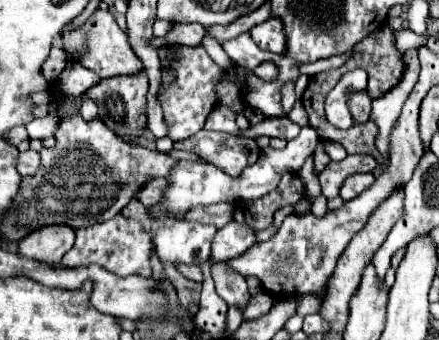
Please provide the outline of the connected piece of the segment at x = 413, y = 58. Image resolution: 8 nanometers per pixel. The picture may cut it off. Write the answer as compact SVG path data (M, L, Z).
M410 49L404 53L404 63L406 63L406 71L402 75L402 81L390 89L386 95L378 97L372 101L372 113L370 113L370 119L378 125L380 133L378 133L378 139L376 139L376 147L378 151L388 157L388 137L390 137L390 131L400 115L400 109L404 105L404 101L408 99L412 87L416 85L418 81L418 71L420 71L420 65L418 65L418 51L416 49Z

